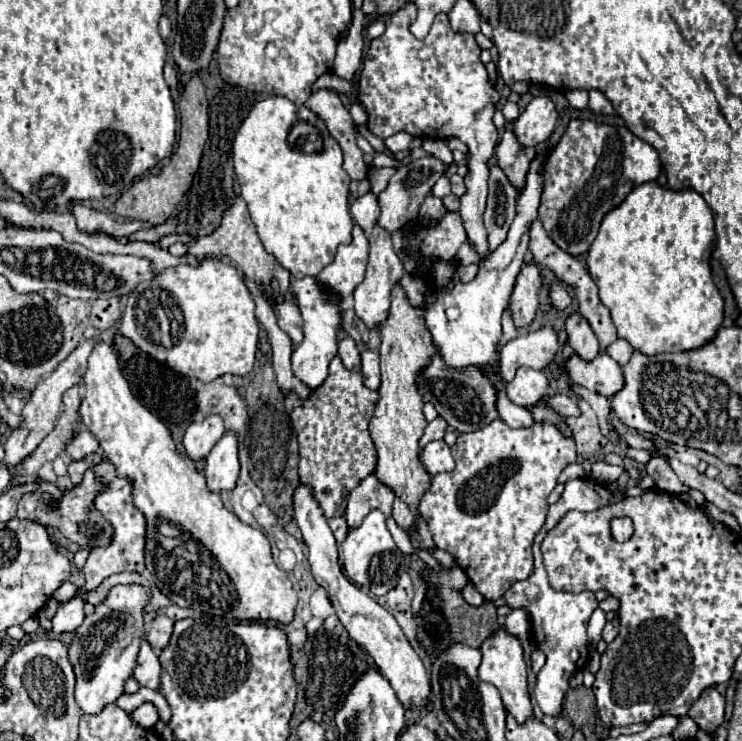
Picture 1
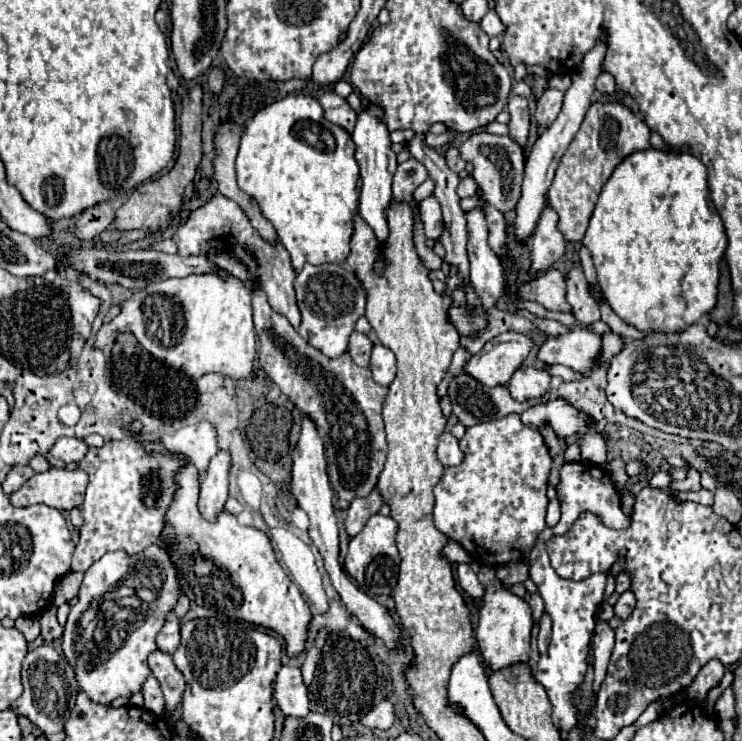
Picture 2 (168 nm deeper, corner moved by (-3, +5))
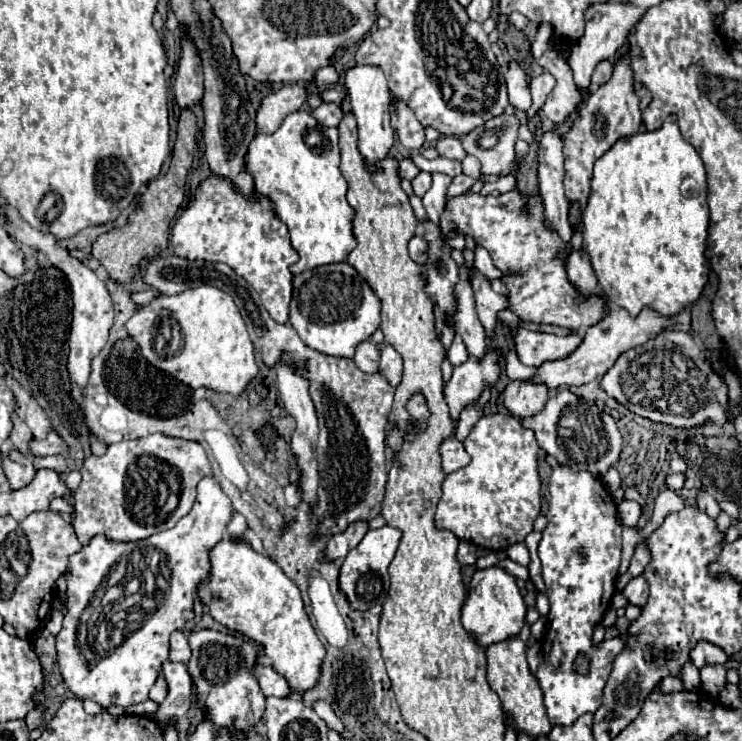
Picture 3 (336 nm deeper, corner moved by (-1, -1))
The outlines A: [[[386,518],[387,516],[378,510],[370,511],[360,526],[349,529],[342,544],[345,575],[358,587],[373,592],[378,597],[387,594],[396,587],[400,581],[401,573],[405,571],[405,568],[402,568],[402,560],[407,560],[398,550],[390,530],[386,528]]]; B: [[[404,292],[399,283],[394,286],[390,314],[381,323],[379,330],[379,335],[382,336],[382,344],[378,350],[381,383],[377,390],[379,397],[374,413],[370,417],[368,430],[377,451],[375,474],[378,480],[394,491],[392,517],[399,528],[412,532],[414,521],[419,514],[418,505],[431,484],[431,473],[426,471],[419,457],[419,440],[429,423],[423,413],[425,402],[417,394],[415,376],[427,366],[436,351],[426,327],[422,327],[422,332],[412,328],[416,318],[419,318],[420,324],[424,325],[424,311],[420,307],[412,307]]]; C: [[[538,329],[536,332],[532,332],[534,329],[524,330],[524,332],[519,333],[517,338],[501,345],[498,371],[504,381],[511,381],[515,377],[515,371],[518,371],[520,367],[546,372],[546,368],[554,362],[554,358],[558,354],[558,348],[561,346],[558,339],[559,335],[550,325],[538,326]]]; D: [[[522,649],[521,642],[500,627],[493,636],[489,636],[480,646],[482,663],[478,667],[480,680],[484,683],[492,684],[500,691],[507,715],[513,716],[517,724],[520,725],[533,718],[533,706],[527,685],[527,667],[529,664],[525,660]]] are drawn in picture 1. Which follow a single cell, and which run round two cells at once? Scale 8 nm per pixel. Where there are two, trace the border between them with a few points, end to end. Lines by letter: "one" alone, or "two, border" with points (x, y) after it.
A: one
B: one
C: one
D: one

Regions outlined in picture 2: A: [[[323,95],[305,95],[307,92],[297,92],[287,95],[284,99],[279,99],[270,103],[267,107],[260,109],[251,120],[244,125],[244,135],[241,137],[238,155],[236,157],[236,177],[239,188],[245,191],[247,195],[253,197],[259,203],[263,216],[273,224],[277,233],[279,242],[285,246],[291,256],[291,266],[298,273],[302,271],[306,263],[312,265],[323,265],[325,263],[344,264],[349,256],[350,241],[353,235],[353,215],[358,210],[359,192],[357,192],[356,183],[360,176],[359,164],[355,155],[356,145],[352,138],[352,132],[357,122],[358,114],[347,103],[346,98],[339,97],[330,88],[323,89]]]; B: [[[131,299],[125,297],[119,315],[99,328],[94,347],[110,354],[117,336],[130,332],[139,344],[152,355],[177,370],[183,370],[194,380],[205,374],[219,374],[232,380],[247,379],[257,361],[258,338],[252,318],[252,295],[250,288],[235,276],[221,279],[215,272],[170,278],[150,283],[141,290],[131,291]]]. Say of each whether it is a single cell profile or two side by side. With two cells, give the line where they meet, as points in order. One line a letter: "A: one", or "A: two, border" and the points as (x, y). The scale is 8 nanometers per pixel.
A: two, border (317, 95), (316, 97), (322, 108), (323, 115), (332, 122), (342, 126), (351, 134)
B: one

